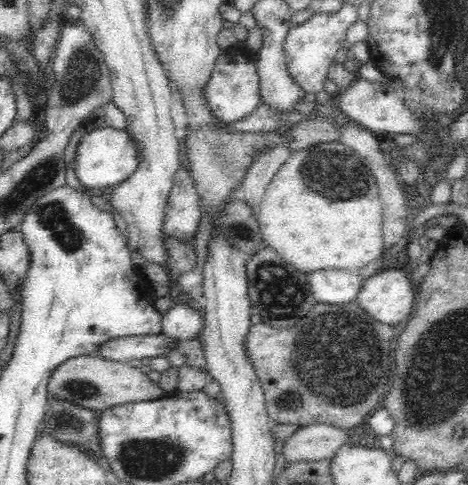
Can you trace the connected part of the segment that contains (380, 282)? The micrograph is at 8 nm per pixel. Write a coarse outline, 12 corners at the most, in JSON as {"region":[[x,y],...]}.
{"region":[[389,269],[367,277],[355,303],[383,324],[409,317],[415,280]]}

